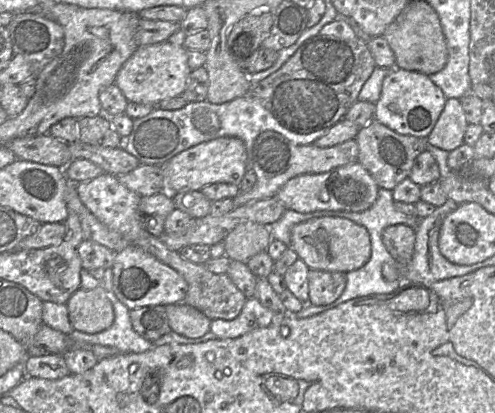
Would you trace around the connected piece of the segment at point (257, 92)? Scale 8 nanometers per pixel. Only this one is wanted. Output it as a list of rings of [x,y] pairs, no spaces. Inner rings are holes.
[[[316,35],[305,41],[277,71],[250,85],[244,97],[258,101],[284,126],[281,128],[289,132],[305,135],[320,130],[329,130],[342,121],[352,105],[358,101],[363,85],[375,68],[376,64],[367,40],[356,37],[343,41],[336,37]]]

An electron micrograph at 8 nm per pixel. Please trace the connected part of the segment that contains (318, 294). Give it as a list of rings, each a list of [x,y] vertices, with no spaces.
[[[310,269],[308,272],[308,303],[315,306],[334,302],[346,287],[346,273]]]

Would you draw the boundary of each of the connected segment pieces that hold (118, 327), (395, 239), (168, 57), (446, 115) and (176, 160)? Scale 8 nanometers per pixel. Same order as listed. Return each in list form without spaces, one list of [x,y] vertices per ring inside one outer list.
[[[111,296],[115,319],[110,328],[95,334],[74,331],[71,338],[74,347],[102,345],[116,348],[119,353],[143,353],[155,349],[155,341],[149,341],[138,335],[132,327],[130,310]]]
[[[406,224],[387,226],[382,232],[382,242],[393,259],[407,266],[415,245],[415,228]]]
[[[165,41],[137,47],[116,74],[114,83],[128,102],[157,107],[162,101],[182,95],[191,71],[187,63],[187,50]]]
[[[447,99],[441,115],[426,138],[427,143],[450,152],[464,143],[467,126],[460,99]]]
[[[221,137],[200,143],[180,152],[162,165],[164,190],[170,194],[181,191],[201,191],[202,188],[216,183],[227,183],[239,186],[246,173],[248,153],[242,140],[236,137]]]

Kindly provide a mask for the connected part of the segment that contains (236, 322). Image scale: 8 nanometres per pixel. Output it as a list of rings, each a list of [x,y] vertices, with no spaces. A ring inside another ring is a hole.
[[[256,297],[247,298],[240,314],[232,320],[211,320],[210,331],[219,339],[240,337],[252,330],[269,326],[278,315],[264,307]]]

